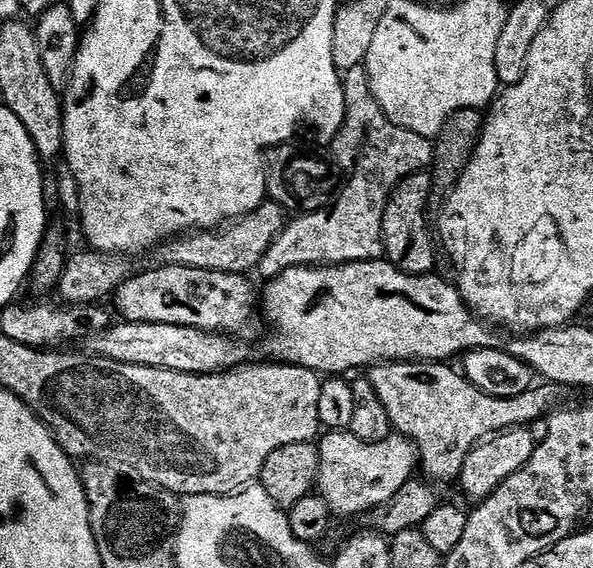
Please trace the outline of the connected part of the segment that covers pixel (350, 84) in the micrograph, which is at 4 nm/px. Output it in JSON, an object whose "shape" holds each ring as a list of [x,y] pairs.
{"shape":[[[363,65],[350,67],[343,74],[344,82],[344,122],[334,135],[336,141],[332,149],[336,152],[335,164],[340,164],[339,172],[348,176],[348,182],[339,186],[338,192],[327,209],[319,209],[313,213],[300,213],[285,224],[284,229],[274,239],[270,251],[262,255],[258,273],[264,279],[282,275],[290,267],[303,265],[345,265],[355,261],[374,261],[385,256],[384,236],[382,235],[382,219],[386,211],[386,203],[392,192],[402,179],[415,173],[425,172],[432,164],[433,142],[422,135],[414,135],[414,131],[406,131],[406,127],[398,127],[386,119],[386,111],[378,107],[378,99],[370,91],[370,79]]]}

